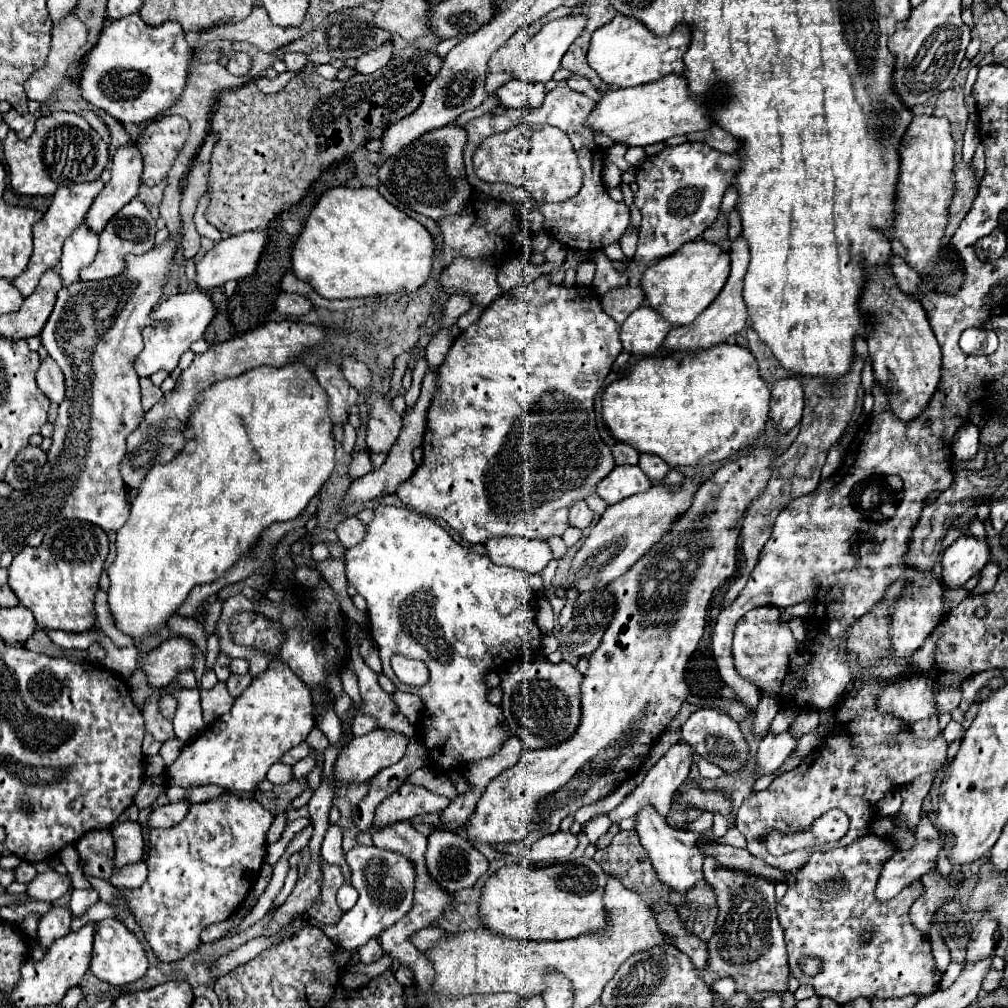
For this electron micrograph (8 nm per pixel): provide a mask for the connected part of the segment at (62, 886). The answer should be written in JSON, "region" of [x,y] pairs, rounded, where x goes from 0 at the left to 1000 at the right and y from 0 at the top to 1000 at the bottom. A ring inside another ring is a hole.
{"region":[[[49,862],[45,866],[39,866],[27,882],[27,888],[31,892],[39,894],[55,894],[63,890],[70,882],[70,870],[68,868],[59,868],[57,864]]]}

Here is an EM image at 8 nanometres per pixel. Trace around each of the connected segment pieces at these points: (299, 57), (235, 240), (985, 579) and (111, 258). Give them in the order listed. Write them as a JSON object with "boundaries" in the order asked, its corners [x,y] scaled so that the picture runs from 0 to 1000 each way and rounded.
{"boundaries":[[[[285,53],[285,55],[281,55],[281,61],[285,64],[285,70],[299,70],[303,61],[305,61],[305,55],[301,55],[301,53]]],[[[247,229],[247,231],[231,233],[217,239],[195,263],[195,283],[199,287],[209,287],[209,285],[223,283],[225,279],[239,279],[251,273],[251,269],[255,267],[255,257],[259,257],[259,249],[263,241],[267,241],[267,233],[263,233],[263,229]]],[[[979,559],[977,564],[973,566],[973,570],[975,572],[973,572],[973,576],[971,576],[971,580],[969,580],[969,584],[965,588],[979,588],[979,586],[983,586],[985,580],[987,580],[987,576],[989,576],[991,563],[987,559]]],[[[132,197],[132,201],[126,201],[104,225],[104,229],[100,229],[100,241],[98,241],[98,251],[94,255],[94,259],[80,269],[80,279],[98,279],[98,277],[110,277],[116,275],[124,269],[126,253],[142,253],[146,249],[150,249],[154,245],[154,217],[150,215],[148,207],[138,199]]]]}

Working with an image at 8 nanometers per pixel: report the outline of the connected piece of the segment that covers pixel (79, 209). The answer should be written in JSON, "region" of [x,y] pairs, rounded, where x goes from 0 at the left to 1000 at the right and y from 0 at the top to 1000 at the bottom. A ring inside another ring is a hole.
{"region":[[[96,178],[96,180],[92,180],[92,182],[76,182],[76,184],[61,186],[61,188],[55,191],[53,201],[51,201],[51,205],[47,207],[47,211],[43,213],[43,217],[33,223],[35,247],[33,247],[33,253],[31,253],[31,257],[29,257],[29,263],[27,263],[27,267],[25,267],[19,275],[13,277],[13,283],[23,291],[23,295],[29,295],[29,293],[35,289],[35,285],[37,285],[37,281],[39,281],[39,275],[41,275],[45,269],[49,269],[49,267],[53,267],[53,265],[59,263],[63,239],[82,221],[82,217],[84,217],[84,213],[86,213],[86,209],[88,209],[88,205],[90,205],[90,201],[92,201],[94,195],[100,191],[100,188],[102,188],[102,180]]]}

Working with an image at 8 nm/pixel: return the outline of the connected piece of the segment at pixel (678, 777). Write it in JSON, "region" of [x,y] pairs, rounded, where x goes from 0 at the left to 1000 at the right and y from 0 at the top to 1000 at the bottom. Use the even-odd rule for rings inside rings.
{"region":[[[672,737],[672,739],[668,739],[668,741],[654,753],[654,757],[642,765],[642,769],[640,769],[640,773],[634,777],[634,781],[632,781],[626,789],[622,789],[614,801],[610,801],[608,805],[604,805],[604,813],[606,813],[608,816],[614,816],[614,814],[618,814],[618,813],[622,813],[622,811],[630,811],[630,809],[636,805],[636,801],[642,801],[642,799],[648,799],[648,801],[654,805],[654,809],[662,813],[662,811],[664,811],[664,805],[666,805],[668,789],[670,789],[672,781],[682,773],[684,763],[686,763],[686,759],[688,759],[686,747],[688,747],[688,743],[686,743],[682,737]]]}

